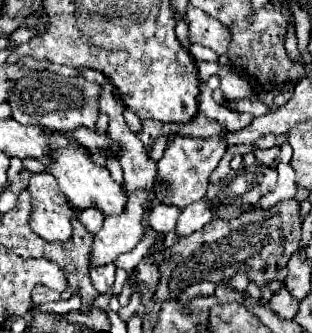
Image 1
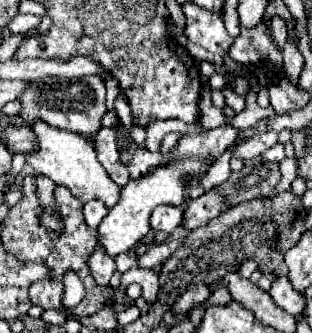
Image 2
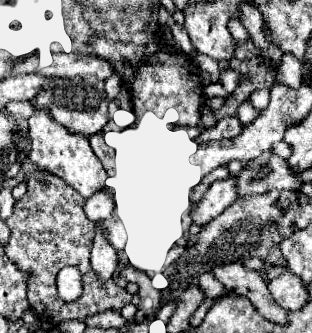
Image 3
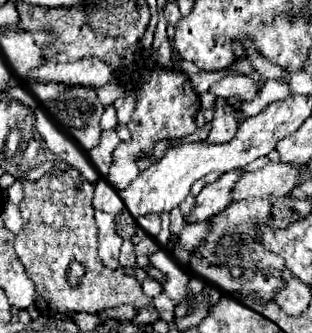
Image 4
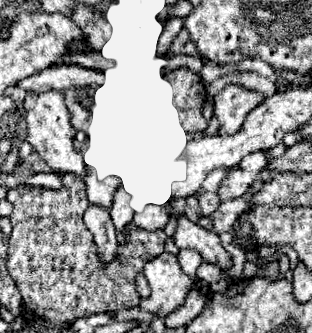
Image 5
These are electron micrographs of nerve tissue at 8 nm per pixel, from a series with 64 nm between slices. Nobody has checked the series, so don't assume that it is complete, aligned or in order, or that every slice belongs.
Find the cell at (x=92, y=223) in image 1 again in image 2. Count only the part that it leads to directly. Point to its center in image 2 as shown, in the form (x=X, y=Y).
(x=95, y=213)

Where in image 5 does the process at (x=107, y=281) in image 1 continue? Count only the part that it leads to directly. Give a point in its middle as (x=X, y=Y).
(x=99, y=221)

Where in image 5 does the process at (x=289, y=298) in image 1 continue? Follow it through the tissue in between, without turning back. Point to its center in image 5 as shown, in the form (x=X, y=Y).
(x=306, y=285)

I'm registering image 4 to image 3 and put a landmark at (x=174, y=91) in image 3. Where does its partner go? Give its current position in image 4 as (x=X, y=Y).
(x=167, y=100)

